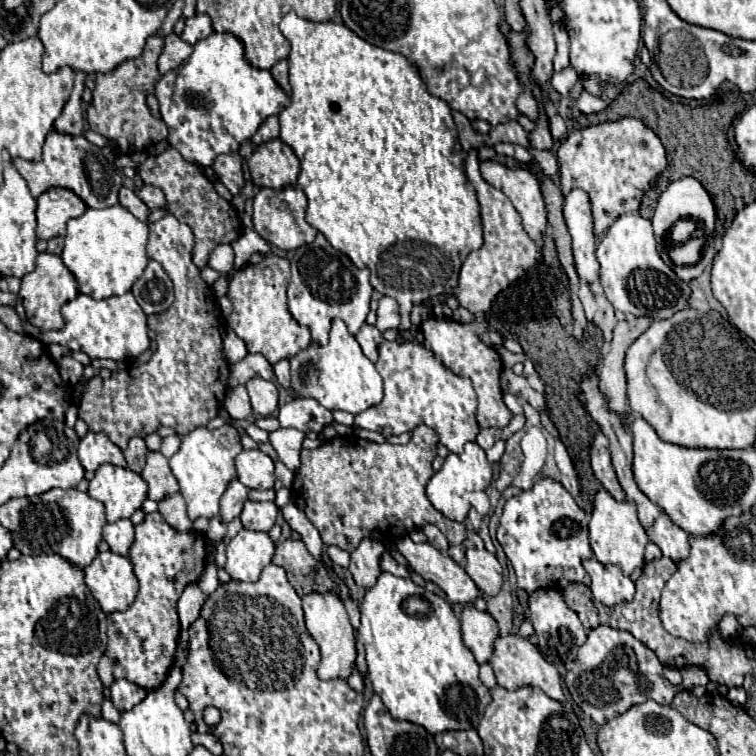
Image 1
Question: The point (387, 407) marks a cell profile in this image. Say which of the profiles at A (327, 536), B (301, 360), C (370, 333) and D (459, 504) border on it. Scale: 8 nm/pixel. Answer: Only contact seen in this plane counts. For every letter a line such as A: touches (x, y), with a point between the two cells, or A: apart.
A: touches (429, 428)
B: touches (382, 391)
C: touches (378, 352)
D: touches (463, 449)

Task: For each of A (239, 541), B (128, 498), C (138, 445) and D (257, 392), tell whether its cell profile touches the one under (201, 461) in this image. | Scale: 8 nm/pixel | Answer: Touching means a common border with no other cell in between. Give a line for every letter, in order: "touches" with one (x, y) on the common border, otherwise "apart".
A: apart
B: apart
C: apart
D: apart

